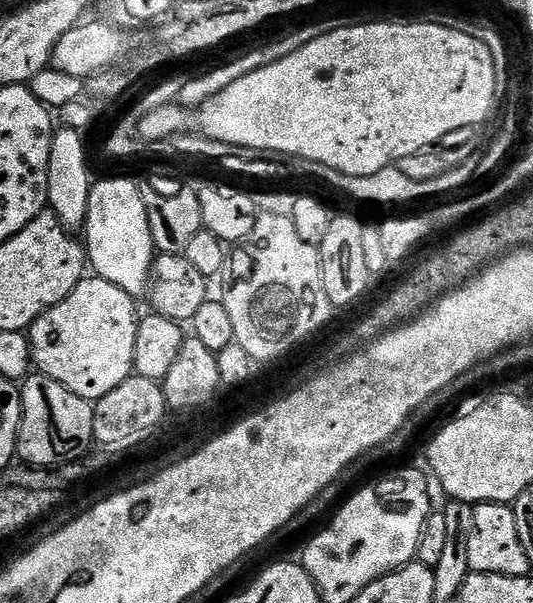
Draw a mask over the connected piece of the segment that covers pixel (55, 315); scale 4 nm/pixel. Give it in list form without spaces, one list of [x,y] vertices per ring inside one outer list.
[[[97,275],[87,276],[75,287],[72,295],[68,295],[68,299],[44,311],[44,315],[40,315],[30,326],[30,356],[37,372],[56,379],[56,383],[68,387],[68,391],[91,403],[108,395],[108,391],[116,391],[116,387],[134,373],[136,331],[140,320],[140,312],[134,305],[137,305],[135,298],[116,287],[116,283],[108,283],[108,279]]]

